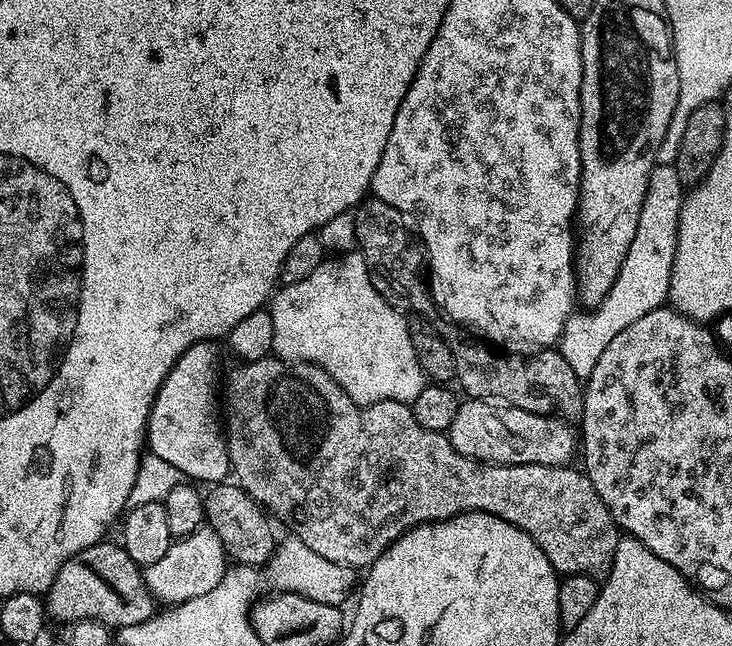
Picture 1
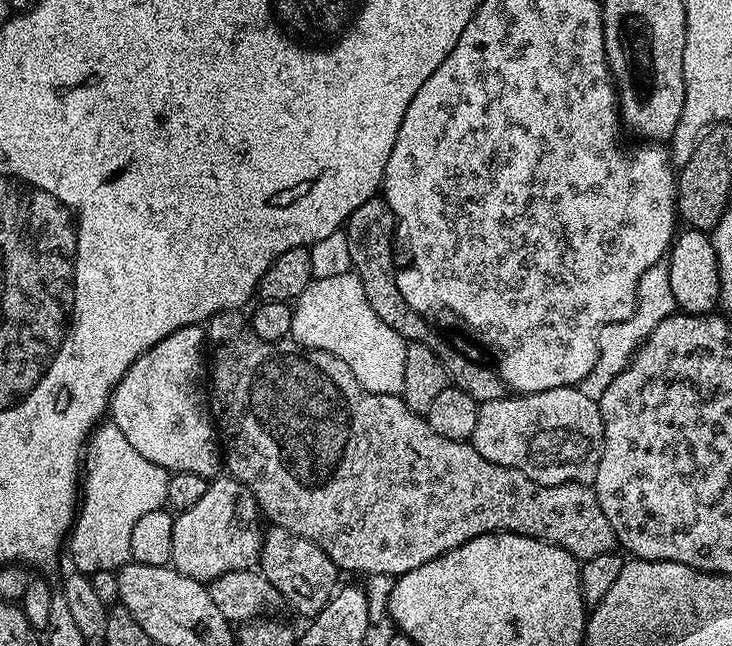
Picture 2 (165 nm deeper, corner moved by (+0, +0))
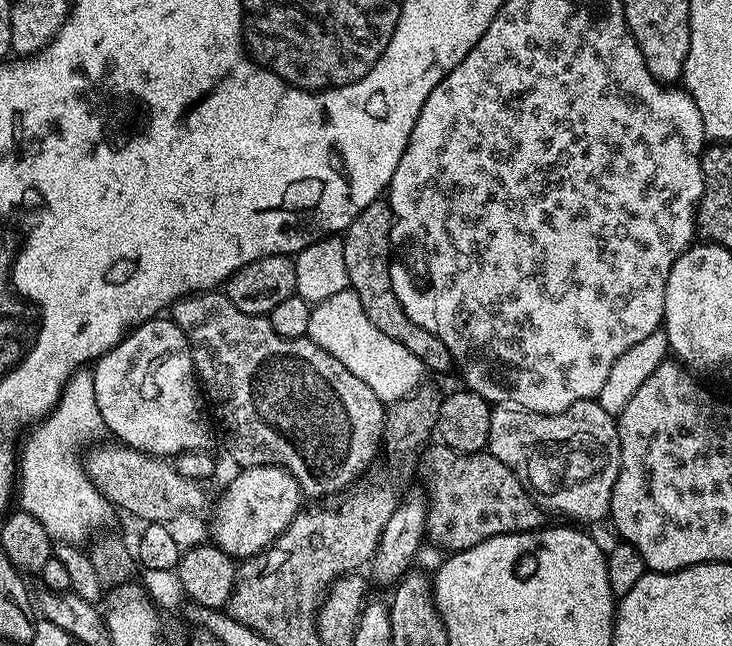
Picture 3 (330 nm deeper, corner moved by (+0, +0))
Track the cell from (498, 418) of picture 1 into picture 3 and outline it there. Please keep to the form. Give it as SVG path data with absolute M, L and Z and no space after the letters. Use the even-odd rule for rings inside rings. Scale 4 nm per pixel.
M596 400L574 402L574 406L558 414L526 412L523 408L511 406L493 407L487 451L521 480L545 513L557 512L560 516L569 516L572 522L585 520L588 526L603 521L609 515L614 482L620 469L620 443L616 417L606 414Z

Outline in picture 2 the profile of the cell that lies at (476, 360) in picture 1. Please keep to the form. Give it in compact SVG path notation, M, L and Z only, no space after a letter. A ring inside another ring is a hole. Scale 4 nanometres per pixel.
M382 198L367 200L365 204L358 206L358 210L354 210L354 214L348 216L346 225L352 271L362 282L362 290L366 290L366 302L370 302L370 310L374 310L374 314L378 314L378 318L382 318L382 322L386 322L386 326L390 326L390 330L394 330L394 334L398 334L405 342L430 346L430 350L434 350L442 366L446 366L449 381L466 394L470 394L470 398L478 402L497 400L498 397L505 395L506 389L500 377L497 376L495 367L488 365L487 368L486 365L463 356L454 345L447 344L428 325L431 323L425 317L412 309L410 302L406 302L406 298L402 298L394 282L394 266L389 257L391 238L388 237L388 232L396 232L398 225L390 224L390 220L396 220L396 218L390 218L392 212L386 212L386 205L387 202Z

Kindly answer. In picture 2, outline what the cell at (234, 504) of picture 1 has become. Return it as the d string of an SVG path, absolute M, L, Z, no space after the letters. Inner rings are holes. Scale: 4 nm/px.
M269 527L263 533L260 545L259 571L278 590L281 601L297 608L306 618L316 615L337 591L338 569L330 557L313 542L285 528Z

